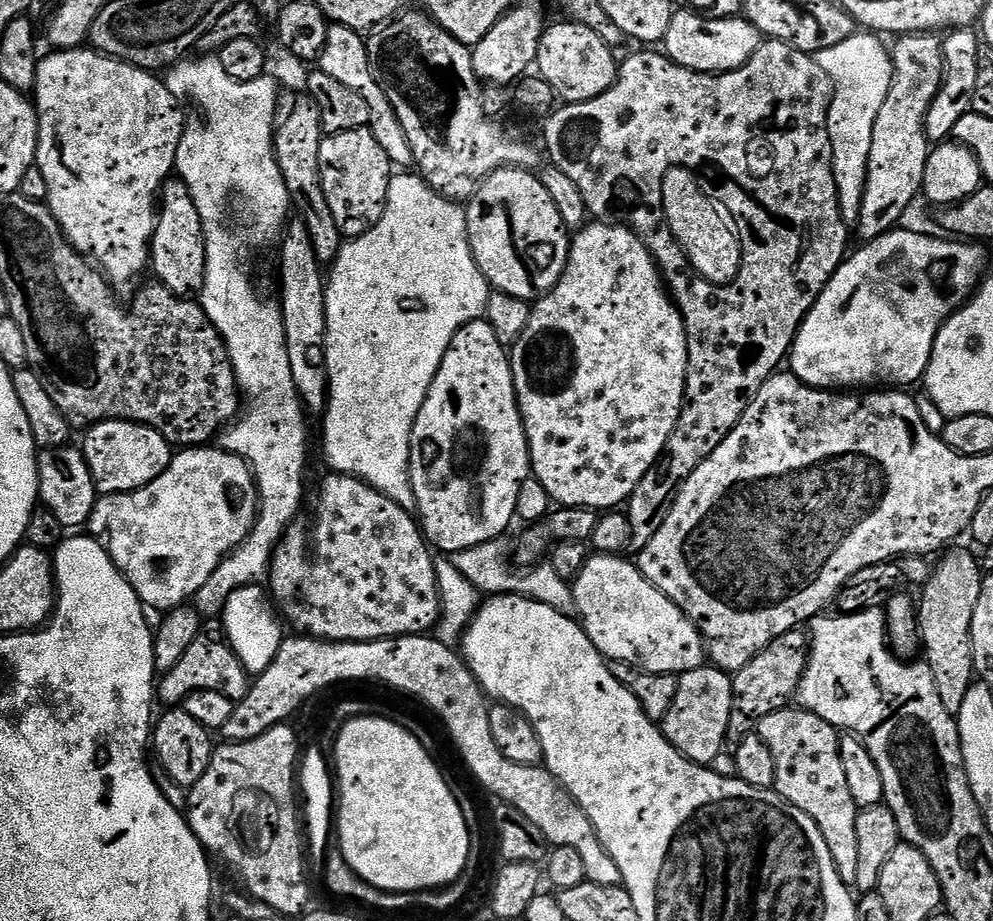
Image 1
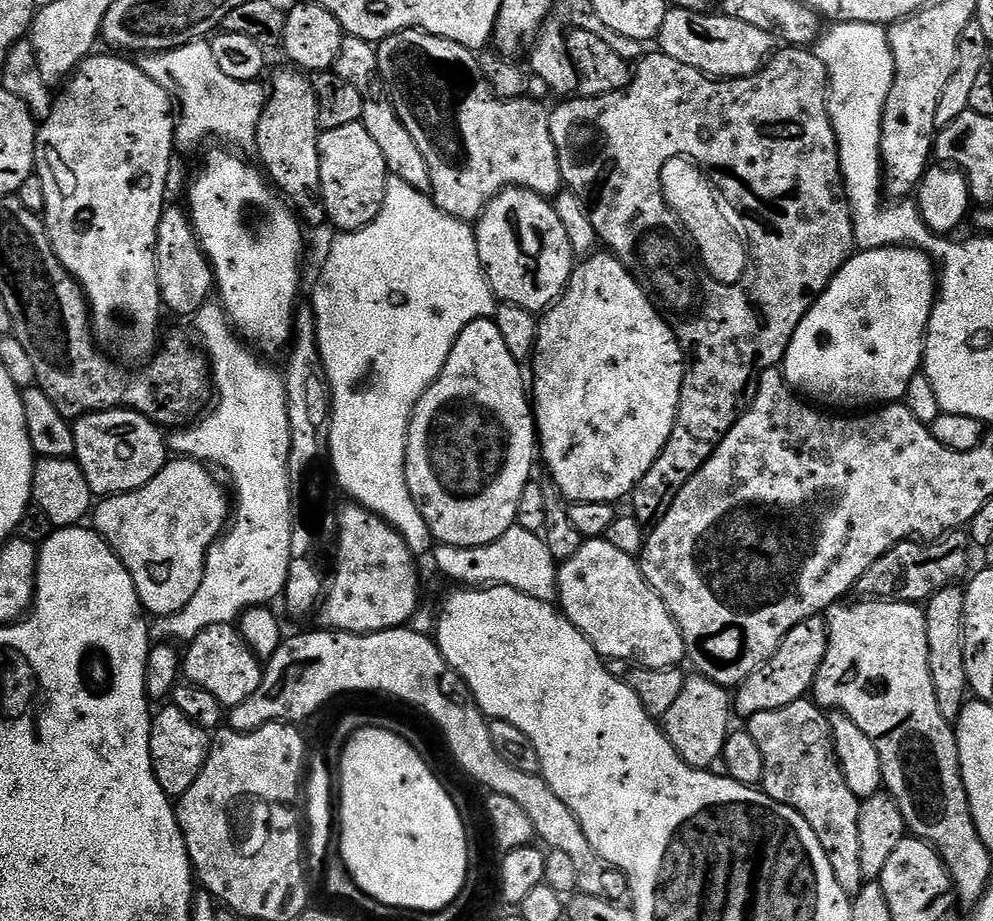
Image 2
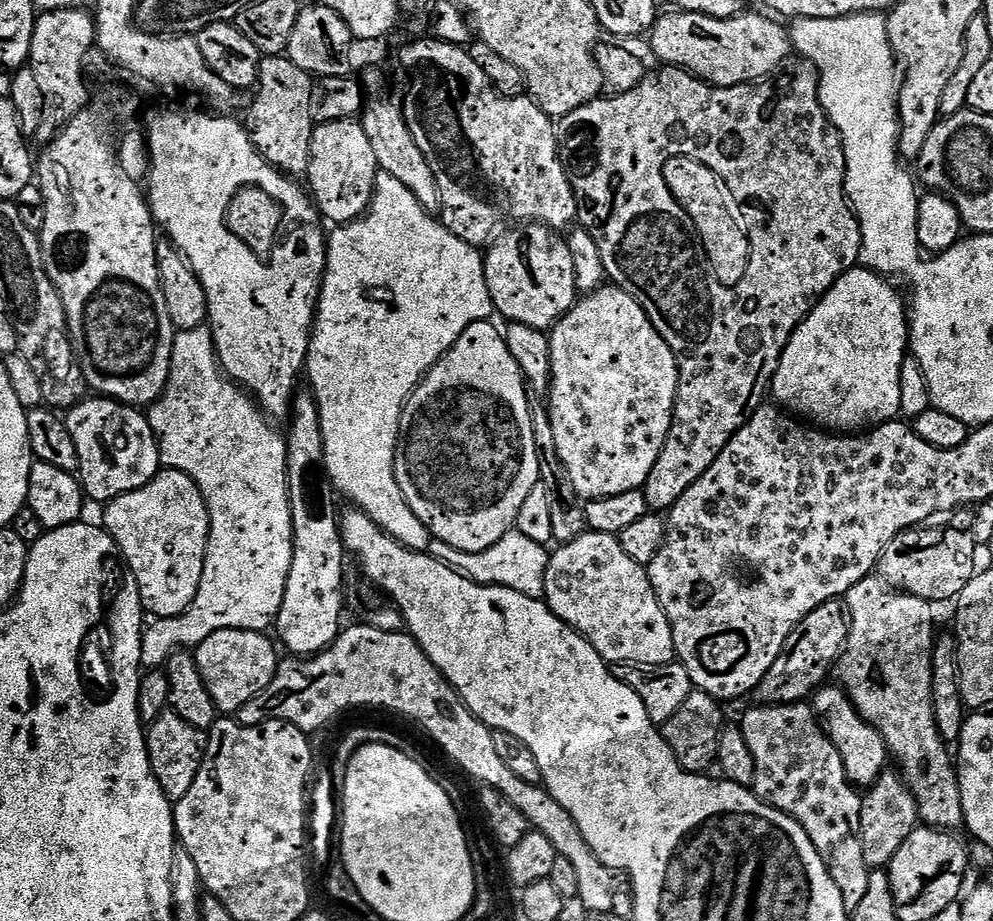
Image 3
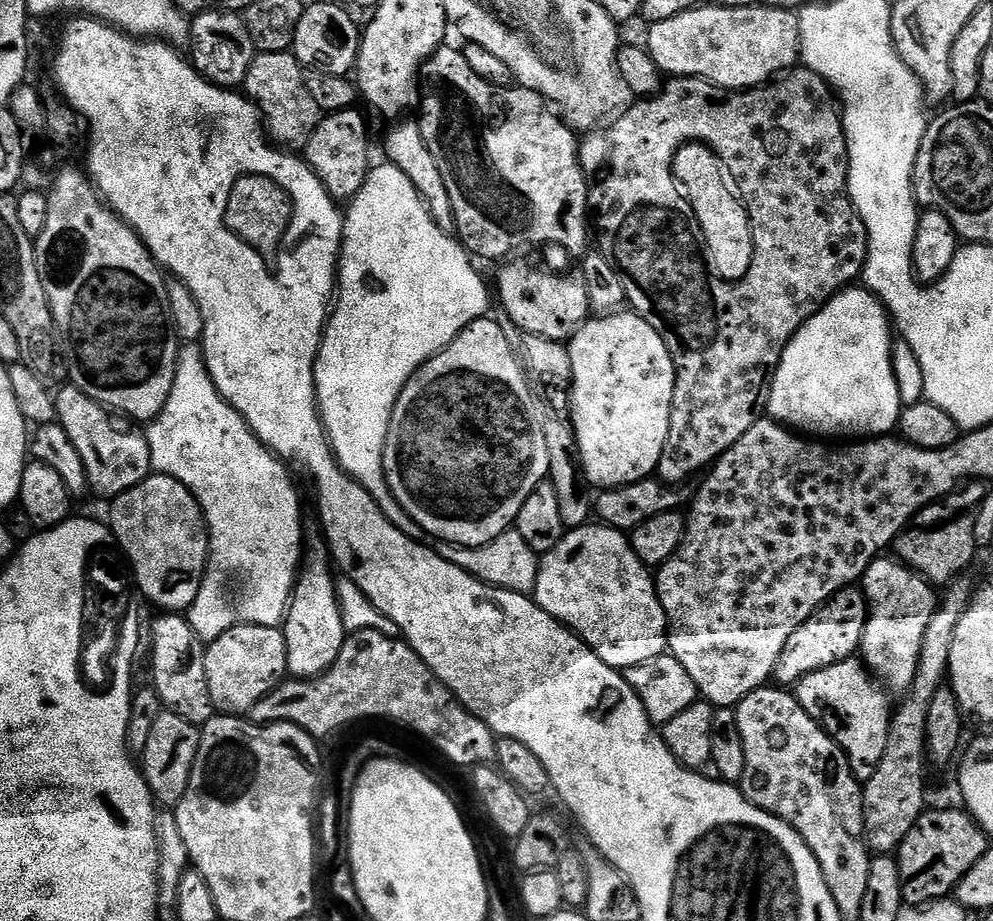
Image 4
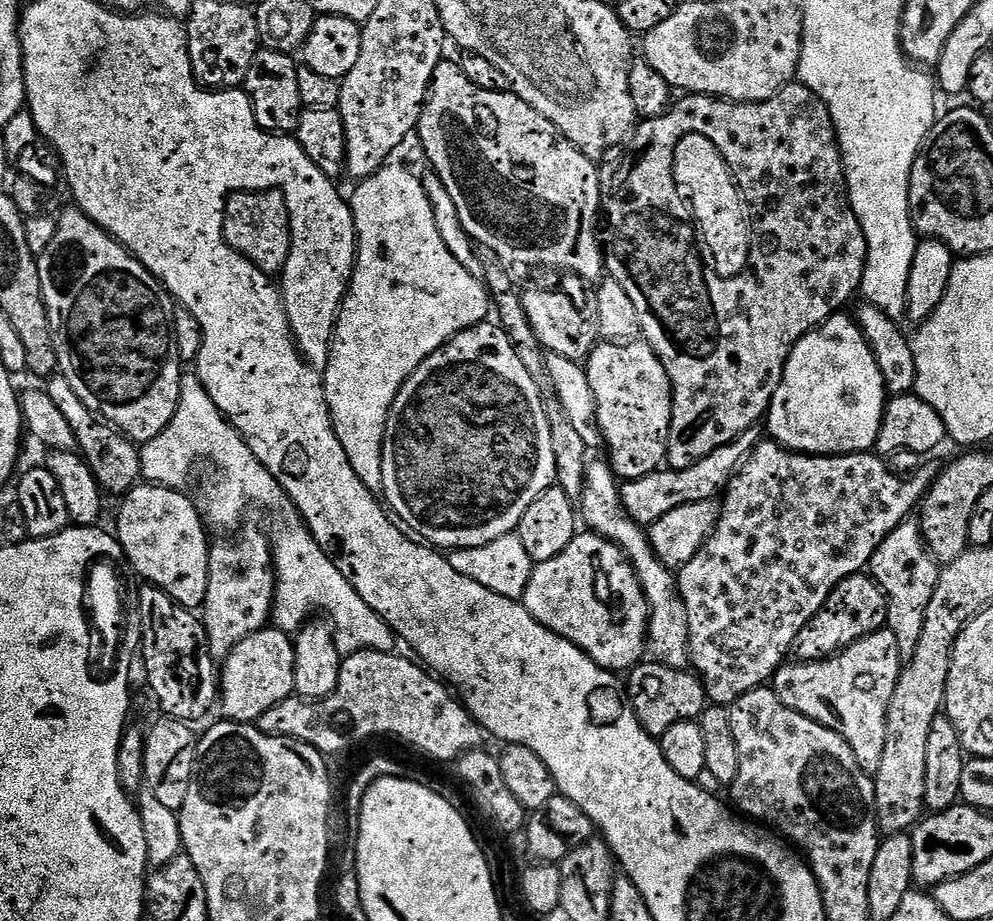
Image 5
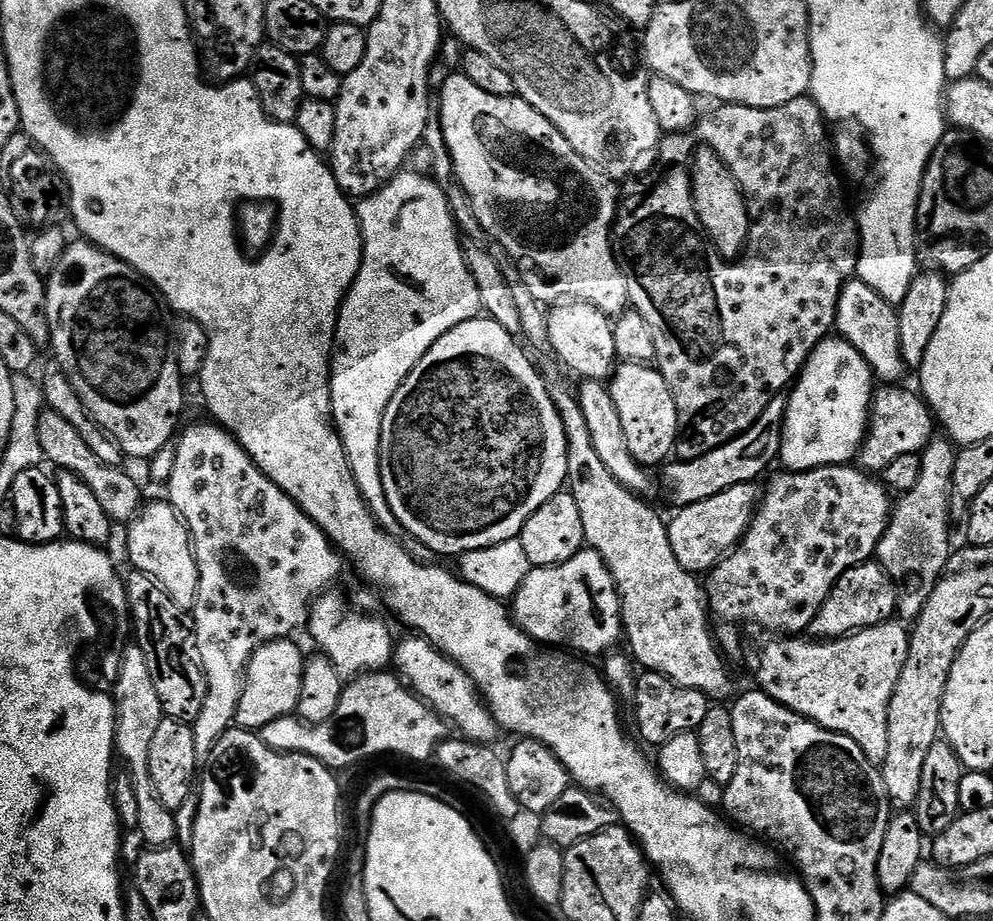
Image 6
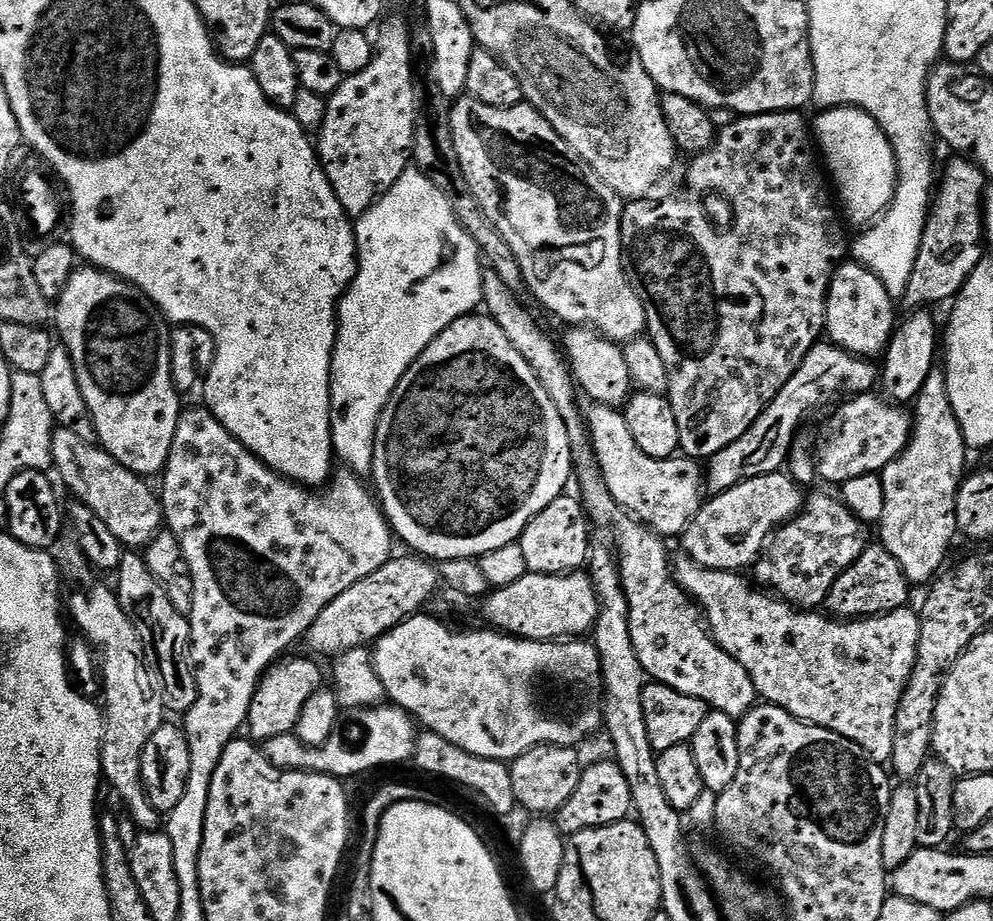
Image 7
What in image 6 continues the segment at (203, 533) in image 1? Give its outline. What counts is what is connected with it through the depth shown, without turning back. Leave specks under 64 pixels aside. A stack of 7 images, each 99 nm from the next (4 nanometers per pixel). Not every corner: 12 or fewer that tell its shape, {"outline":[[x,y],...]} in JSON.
{"outline":[[164,498],[126,531],[131,567],[191,613],[200,575],[188,527]]}

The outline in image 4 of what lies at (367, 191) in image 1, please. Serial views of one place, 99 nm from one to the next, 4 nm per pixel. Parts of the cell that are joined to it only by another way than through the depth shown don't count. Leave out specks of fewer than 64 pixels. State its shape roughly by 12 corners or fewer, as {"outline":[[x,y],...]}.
{"outline":[[356,110],[329,112],[303,159],[333,200],[368,183],[368,130]]}

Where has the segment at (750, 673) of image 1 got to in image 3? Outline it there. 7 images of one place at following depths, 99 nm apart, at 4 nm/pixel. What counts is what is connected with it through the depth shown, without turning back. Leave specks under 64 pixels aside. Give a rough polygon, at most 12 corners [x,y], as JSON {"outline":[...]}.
{"outline":[[840,600],[810,610],[758,682],[761,705],[807,701],[848,641]]}

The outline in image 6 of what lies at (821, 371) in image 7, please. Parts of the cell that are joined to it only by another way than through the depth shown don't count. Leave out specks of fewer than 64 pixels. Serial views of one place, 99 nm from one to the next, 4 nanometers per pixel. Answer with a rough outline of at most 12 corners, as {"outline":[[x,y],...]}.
{"outline":[[787,395],[738,438],[662,468],[673,509],[777,463]]}

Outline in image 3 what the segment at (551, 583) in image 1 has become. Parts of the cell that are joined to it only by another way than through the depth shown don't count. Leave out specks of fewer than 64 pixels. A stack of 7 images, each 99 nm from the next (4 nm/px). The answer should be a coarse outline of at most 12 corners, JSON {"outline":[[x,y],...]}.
{"outline":[[518,531],[477,552],[426,551],[479,584],[544,600],[549,549]]}

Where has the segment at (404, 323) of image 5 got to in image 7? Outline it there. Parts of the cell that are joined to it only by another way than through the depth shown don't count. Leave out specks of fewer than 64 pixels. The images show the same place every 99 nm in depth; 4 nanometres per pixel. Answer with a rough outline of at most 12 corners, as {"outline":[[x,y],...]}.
{"outline":[[405,174],[358,220],[334,452],[364,474],[401,376],[481,307],[480,248]]}

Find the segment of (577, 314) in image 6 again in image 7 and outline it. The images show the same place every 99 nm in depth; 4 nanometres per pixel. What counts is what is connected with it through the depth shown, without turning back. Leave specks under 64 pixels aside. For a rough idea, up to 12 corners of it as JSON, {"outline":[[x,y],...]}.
{"outline":[[587,326],[562,352],[579,391],[611,408],[634,385],[623,347]]}

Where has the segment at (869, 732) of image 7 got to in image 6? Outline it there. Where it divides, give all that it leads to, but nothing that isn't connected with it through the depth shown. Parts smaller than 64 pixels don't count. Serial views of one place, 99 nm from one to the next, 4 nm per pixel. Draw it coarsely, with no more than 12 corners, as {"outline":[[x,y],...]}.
{"outline":[[909,629],[769,639],[759,691],[886,762]]}

